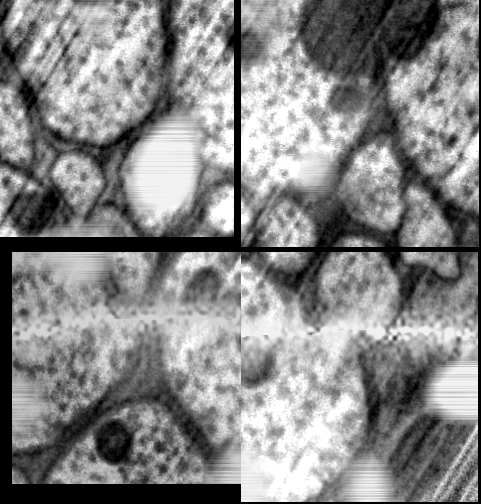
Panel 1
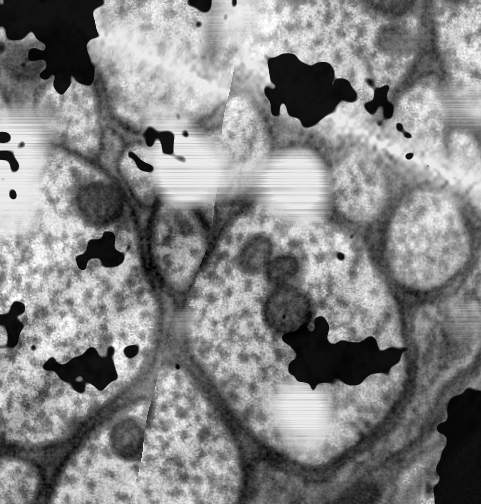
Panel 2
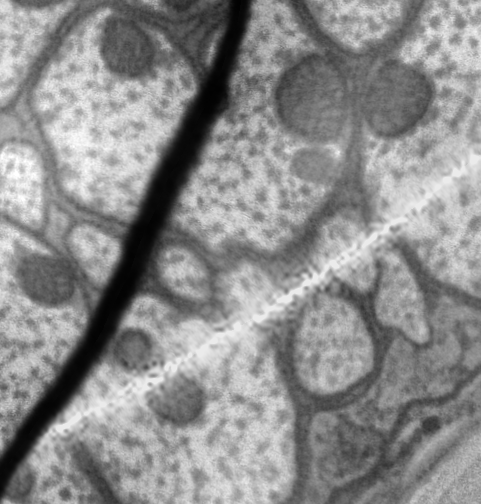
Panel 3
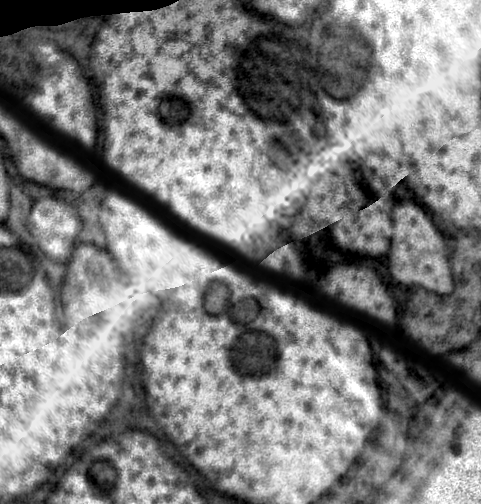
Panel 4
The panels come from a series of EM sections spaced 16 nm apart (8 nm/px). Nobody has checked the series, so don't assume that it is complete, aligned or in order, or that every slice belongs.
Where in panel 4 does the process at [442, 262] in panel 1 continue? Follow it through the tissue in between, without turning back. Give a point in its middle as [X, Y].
[416, 256]

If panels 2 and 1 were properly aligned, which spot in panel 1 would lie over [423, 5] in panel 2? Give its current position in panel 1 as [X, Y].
[374, 64]

